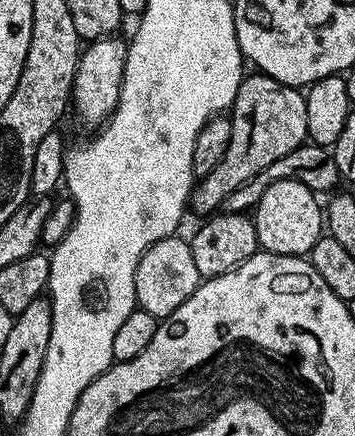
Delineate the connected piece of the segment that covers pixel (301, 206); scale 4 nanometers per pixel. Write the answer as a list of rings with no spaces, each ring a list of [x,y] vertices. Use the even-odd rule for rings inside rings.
[[[282,179],[278,183],[270,183],[254,210],[259,248],[266,253],[277,253],[287,257],[304,257],[311,254],[314,243],[322,236],[322,205],[316,201],[319,201],[317,194],[297,181]]]

